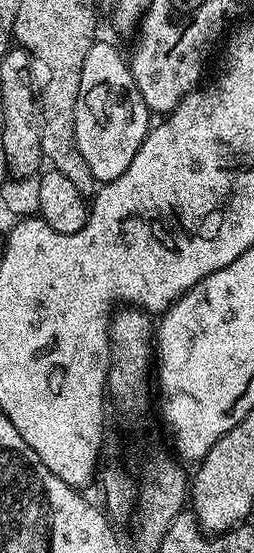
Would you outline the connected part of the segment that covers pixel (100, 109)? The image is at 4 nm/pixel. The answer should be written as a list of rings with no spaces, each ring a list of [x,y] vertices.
[[[96,40],[84,60],[76,102],[77,149],[95,181],[103,184],[115,180],[131,165],[151,122],[151,113],[136,89],[127,59],[114,45]]]

